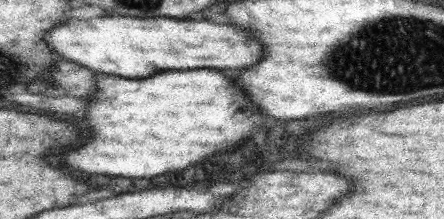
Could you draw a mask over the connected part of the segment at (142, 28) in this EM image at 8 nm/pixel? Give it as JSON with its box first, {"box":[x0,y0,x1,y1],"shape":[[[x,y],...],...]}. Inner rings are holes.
{"box":[47,16,261,79],"shape":[[[103,16],[100,18],[93,18],[93,20],[77,20],[77,18],[71,18],[69,22],[65,22],[65,26],[57,26],[53,28],[49,34],[47,34],[47,42],[51,44],[53,51],[61,54],[61,58],[67,59],[69,61],[77,62],[95,73],[103,73],[107,75],[115,75],[121,78],[128,79],[139,79],[151,77],[154,74],[162,73],[164,71],[176,71],[176,70],[195,70],[195,69],[215,69],[228,71],[229,73],[237,70],[247,68],[247,66],[253,66],[259,58],[261,58],[261,43],[257,41],[257,37],[250,36],[249,33],[237,26],[233,26],[233,23],[211,23],[205,22],[205,20],[177,20],[175,18],[161,18],[161,17],[152,17],[149,18],[129,18],[128,16]]]}

